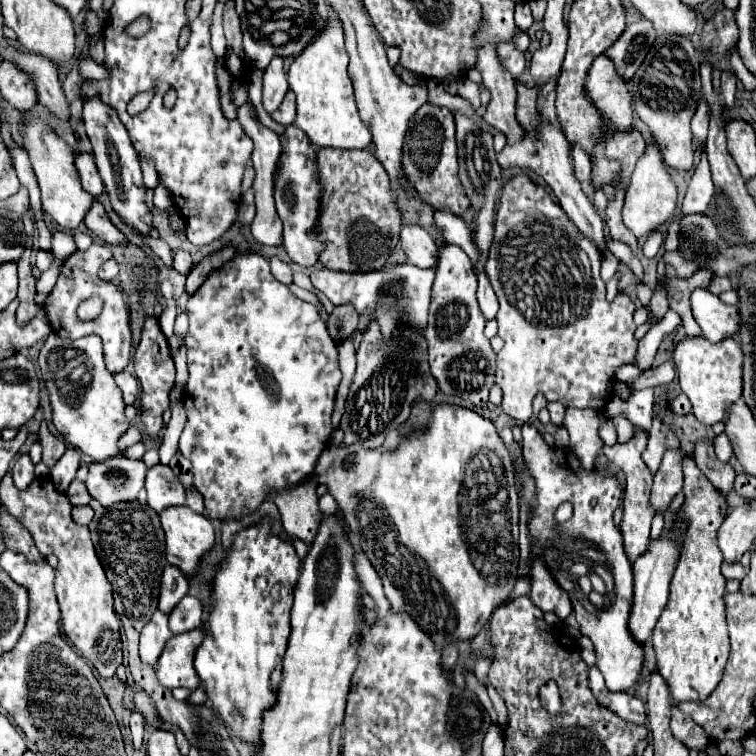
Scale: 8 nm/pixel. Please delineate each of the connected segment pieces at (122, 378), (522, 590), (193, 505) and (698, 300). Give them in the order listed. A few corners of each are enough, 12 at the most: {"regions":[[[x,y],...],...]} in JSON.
{"regions":[[[131,372],[115,374],[123,400],[133,406],[139,398],[139,382]],[[519,578],[505,602],[529,594],[529,578]],[[195,488],[187,490],[187,506],[197,514],[205,514],[203,498]],[[705,288],[691,294],[691,310],[711,342],[741,330],[739,308]]]}

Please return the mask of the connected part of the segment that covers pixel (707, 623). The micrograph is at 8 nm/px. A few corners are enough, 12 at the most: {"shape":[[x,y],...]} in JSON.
{"shape":[[683,462],[687,520],[653,630],[675,702],[715,690],[729,656],[727,498]]}

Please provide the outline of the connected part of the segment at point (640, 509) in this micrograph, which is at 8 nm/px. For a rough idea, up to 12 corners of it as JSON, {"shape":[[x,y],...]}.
{"shape":[[647,434],[603,454],[625,472],[625,554],[635,562],[647,550],[653,474],[641,454]]}

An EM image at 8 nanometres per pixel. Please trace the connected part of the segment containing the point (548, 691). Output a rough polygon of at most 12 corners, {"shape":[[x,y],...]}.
{"shape":[[553,682],[541,688],[541,700],[551,714],[559,712],[561,700]]}

